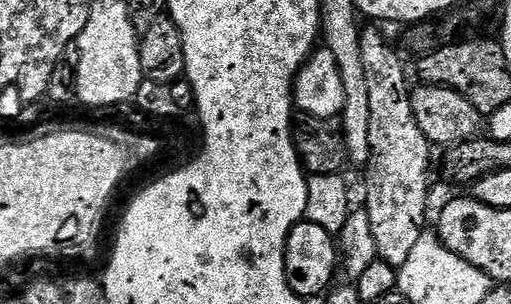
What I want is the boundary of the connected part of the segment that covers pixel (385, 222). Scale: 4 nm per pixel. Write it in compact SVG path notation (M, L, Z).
M375 24L360 29L361 64L365 67L365 81L369 88L369 148L371 155L365 167L367 173L367 203L365 209L373 226L373 244L378 261L396 268L405 264L413 253L417 240L425 233L427 222L427 169L431 166L432 143L427 141L417 116L413 116L412 87L407 86L407 70L399 54L387 43L387 38Z

